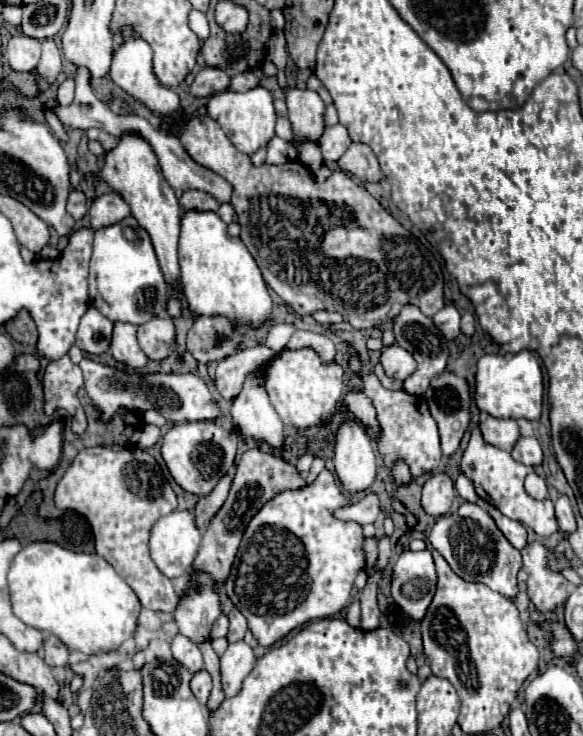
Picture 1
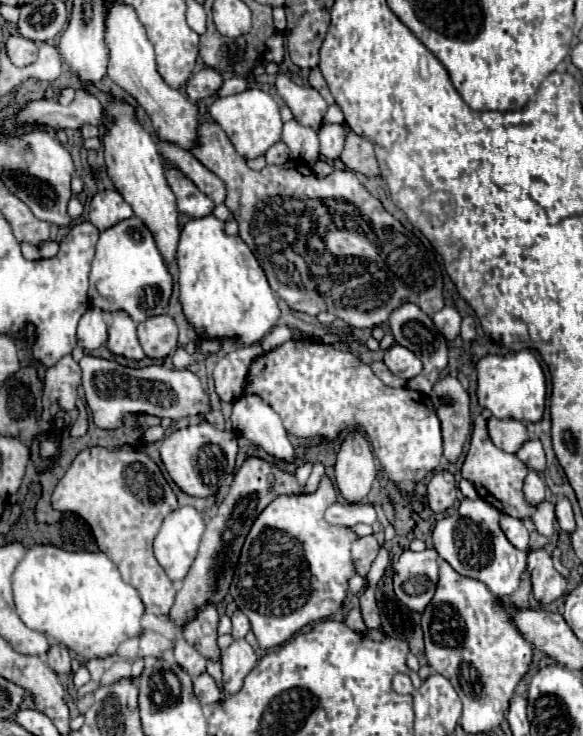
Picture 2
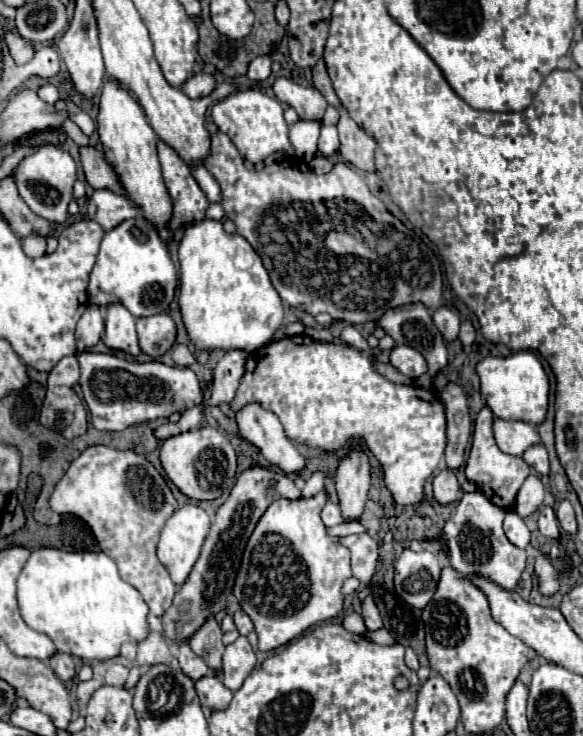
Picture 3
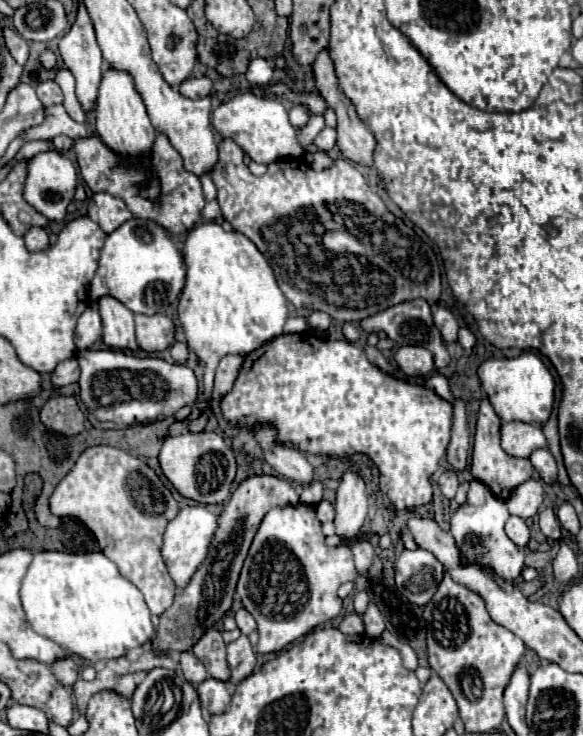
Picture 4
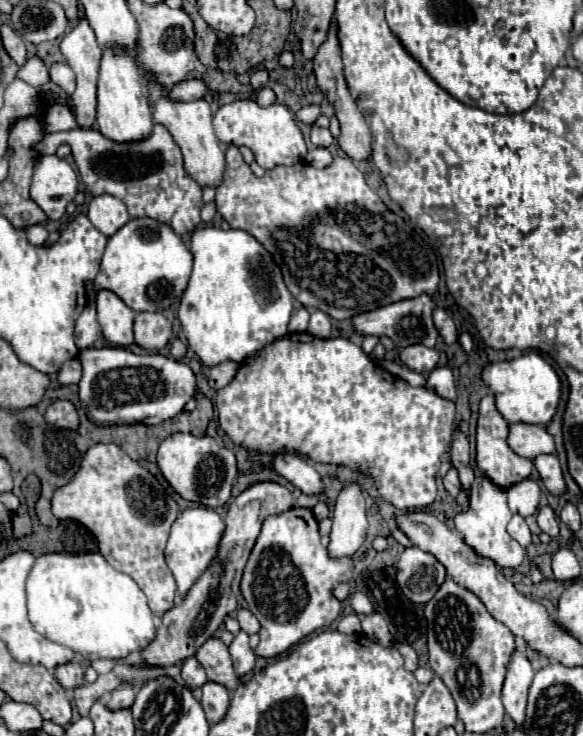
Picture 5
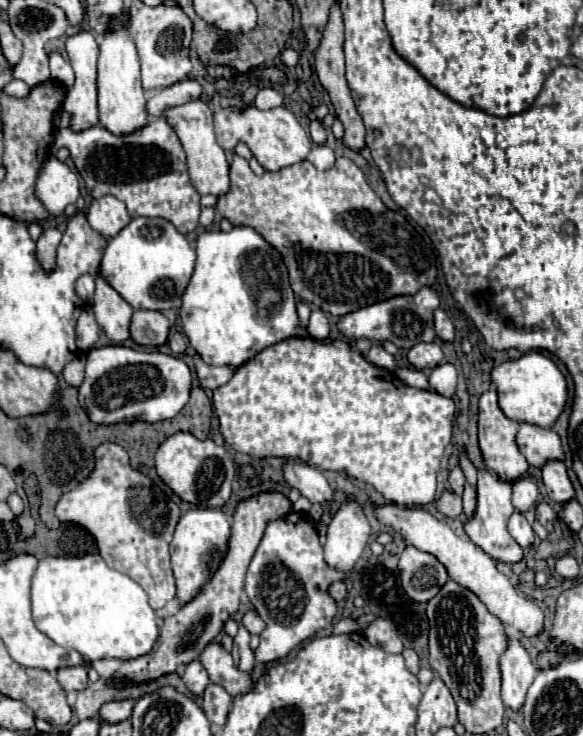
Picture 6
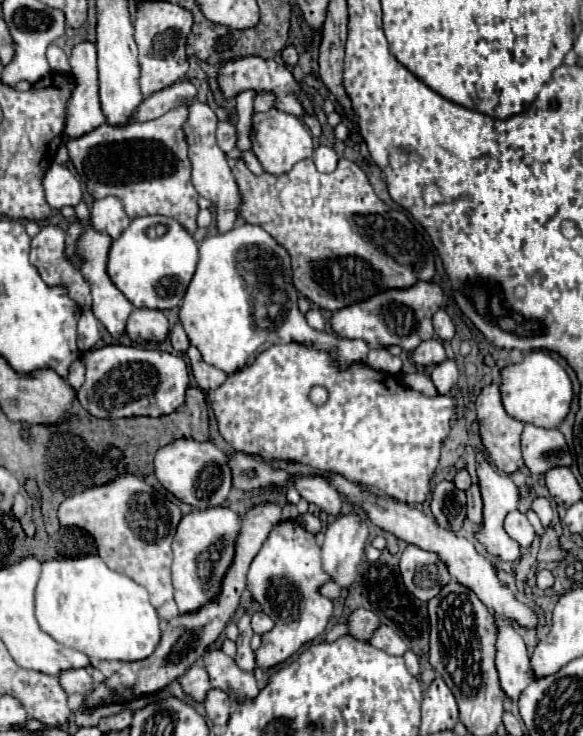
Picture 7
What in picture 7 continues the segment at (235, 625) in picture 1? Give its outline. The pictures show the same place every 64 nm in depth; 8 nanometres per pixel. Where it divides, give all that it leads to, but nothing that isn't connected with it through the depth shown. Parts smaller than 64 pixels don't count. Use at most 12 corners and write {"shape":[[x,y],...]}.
{"shape":[[264,612],[250,618],[254,634],[264,634],[274,626]]}

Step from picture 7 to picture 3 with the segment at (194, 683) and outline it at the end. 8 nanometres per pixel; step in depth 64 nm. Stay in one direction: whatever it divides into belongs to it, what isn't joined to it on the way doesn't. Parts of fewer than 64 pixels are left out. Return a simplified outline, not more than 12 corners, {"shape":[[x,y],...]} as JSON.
{"shape":[[186,642],[178,648],[182,672],[192,680],[206,676],[210,668]]}

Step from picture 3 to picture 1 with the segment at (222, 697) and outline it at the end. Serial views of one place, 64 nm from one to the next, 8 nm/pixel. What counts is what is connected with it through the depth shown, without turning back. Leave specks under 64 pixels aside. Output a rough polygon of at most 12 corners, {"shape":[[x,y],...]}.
{"shape":[[206,670],[192,676],[190,688],[200,704],[206,704],[212,678]]}

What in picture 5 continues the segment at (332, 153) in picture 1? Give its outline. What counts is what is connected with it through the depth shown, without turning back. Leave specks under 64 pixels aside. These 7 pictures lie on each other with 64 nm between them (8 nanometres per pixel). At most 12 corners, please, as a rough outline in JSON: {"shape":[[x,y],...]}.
{"shape":[[316,128],[314,146],[330,148],[334,136],[328,128]]}

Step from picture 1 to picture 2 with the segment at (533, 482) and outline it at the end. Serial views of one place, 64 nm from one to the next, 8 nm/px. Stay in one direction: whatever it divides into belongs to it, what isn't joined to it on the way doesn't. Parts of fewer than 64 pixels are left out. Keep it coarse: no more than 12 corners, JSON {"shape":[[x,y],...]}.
{"shape":[[530,470],[524,480],[524,496],[532,504],[542,502],[546,484]]}

